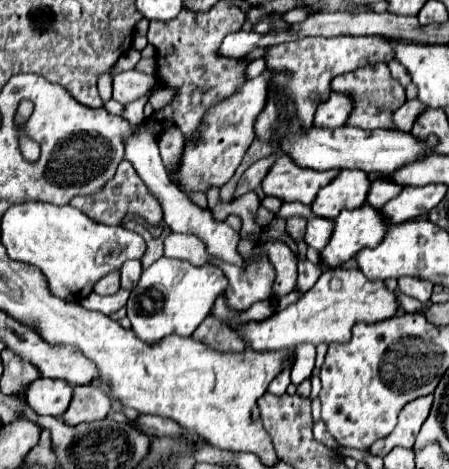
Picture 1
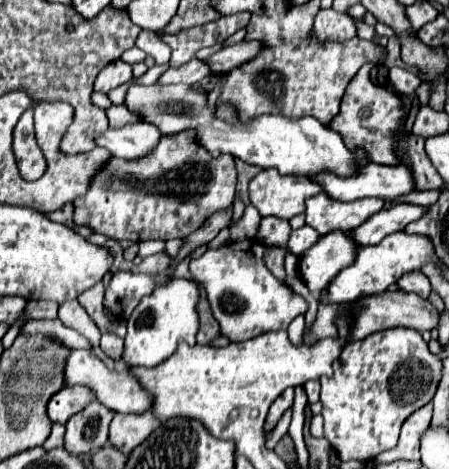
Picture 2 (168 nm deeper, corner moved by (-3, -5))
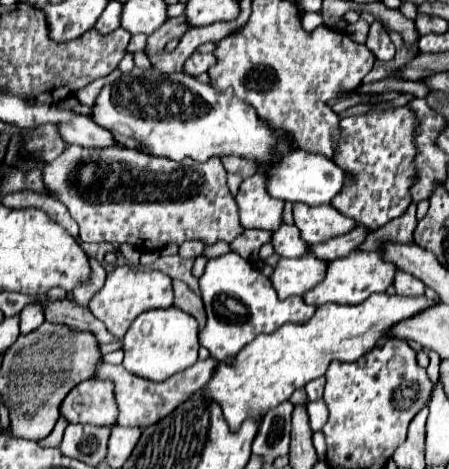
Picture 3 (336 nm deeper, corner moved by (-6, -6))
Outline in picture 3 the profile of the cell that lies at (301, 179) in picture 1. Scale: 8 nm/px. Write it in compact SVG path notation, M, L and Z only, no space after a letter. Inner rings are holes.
M261 172L241 182L235 202L243 228L261 228L269 232L279 228L285 202L279 202L267 194L265 176Z

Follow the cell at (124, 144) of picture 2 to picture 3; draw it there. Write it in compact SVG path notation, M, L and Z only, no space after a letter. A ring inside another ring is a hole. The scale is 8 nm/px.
M77 116L77 118L71 118L69 122L61 122L57 124L57 128L59 128L59 136L67 144L79 144L85 148L115 146L115 140L111 138L111 134L107 134L107 130L103 130L101 126L95 126L95 122L91 122L91 118L87 116Z

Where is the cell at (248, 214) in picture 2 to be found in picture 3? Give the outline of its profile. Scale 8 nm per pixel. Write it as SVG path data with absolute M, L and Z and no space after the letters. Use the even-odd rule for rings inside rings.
M71 144L53 162L43 166L41 176L49 196L63 202L79 224L79 238L83 242L127 242L137 250L153 252L167 244L183 244L187 240L201 240L205 246L213 246L219 240L231 244L243 232L235 200L225 182L227 172L219 160L195 162L187 158L183 162L171 162L169 158L151 158L151 154L139 154L137 150L123 150L119 146L83 148Z

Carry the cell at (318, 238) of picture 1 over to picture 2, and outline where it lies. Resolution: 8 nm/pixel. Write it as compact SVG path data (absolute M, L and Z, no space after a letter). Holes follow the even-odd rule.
M304 225L304 227L300 227L300 229L296 229L296 231L290 233L290 241L288 241L286 247L288 247L294 255L302 255L302 253L308 251L318 239L320 239L320 235L316 233L316 229Z

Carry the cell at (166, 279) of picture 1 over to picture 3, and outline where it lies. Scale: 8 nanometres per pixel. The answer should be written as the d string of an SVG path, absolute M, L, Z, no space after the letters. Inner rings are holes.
M147 310L147 314L139 314L131 324L129 332L123 338L123 366L127 372L147 378L153 382L165 382L177 372L193 366L197 362L199 342L197 342L197 322L187 312L177 310Z

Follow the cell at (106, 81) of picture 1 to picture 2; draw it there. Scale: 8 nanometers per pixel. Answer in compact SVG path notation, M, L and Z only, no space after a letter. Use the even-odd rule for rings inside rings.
M114 61L112 65L108 65L100 77L96 77L96 83L94 83L94 91L102 91L102 93L108 93L110 89L126 83L128 79L132 79L132 69L130 65L126 65L124 61Z

